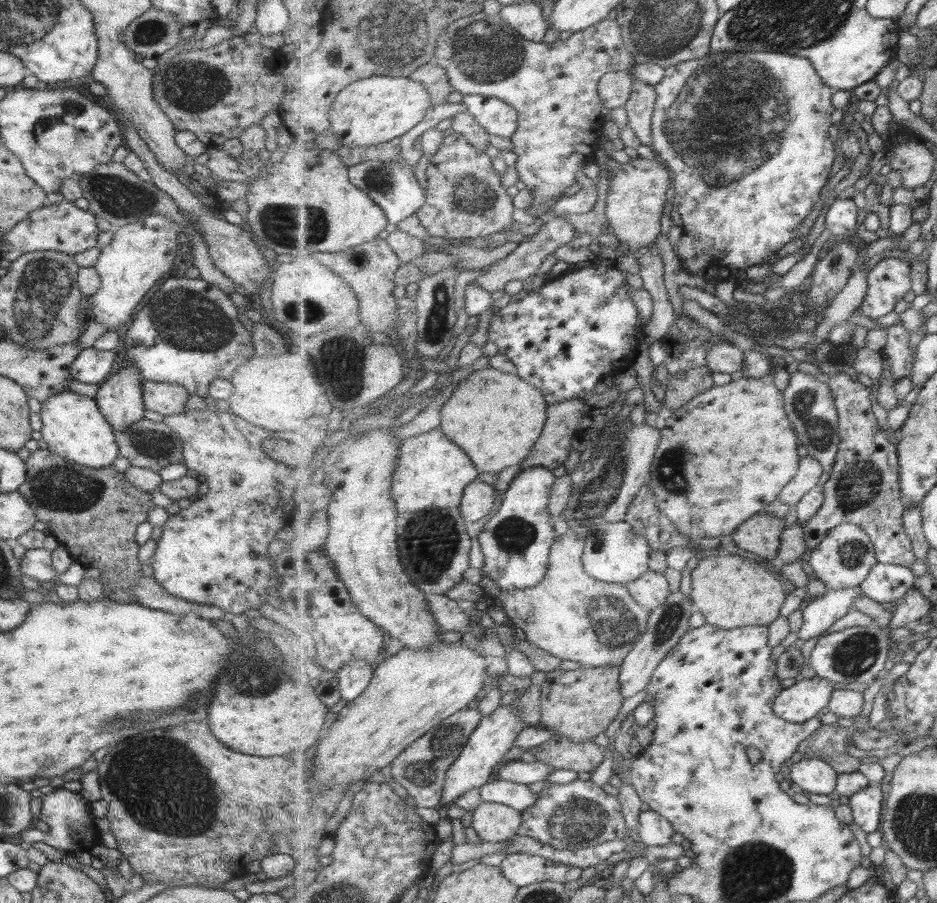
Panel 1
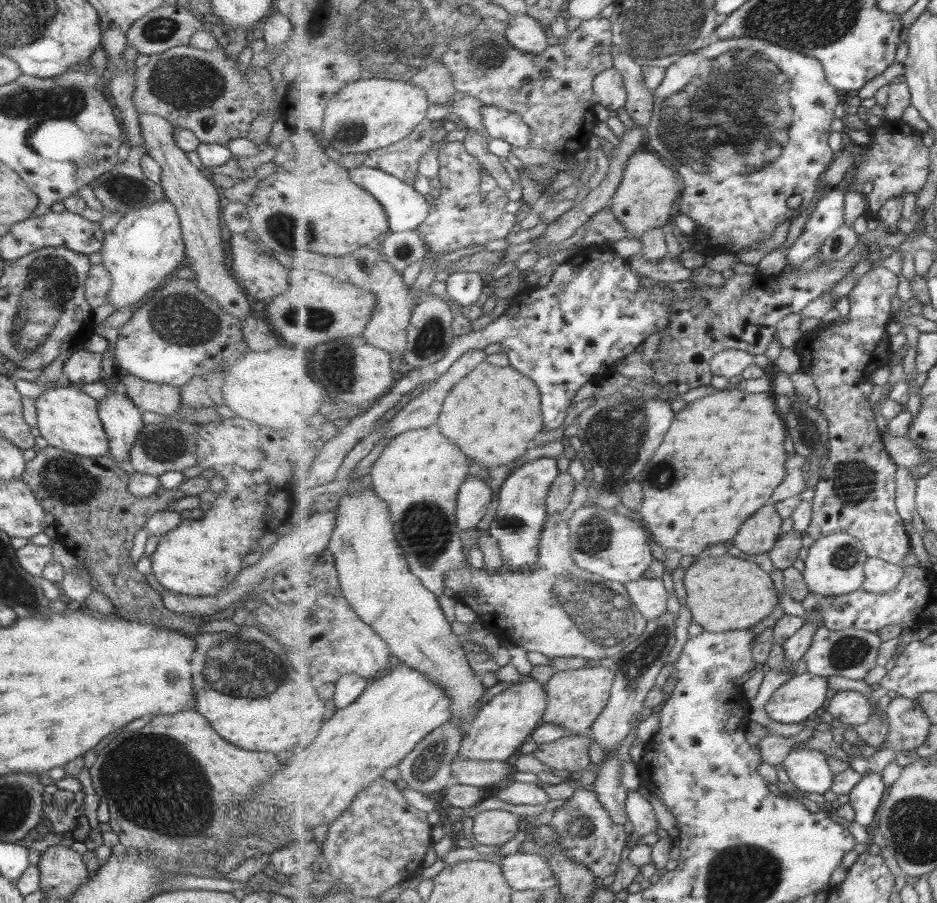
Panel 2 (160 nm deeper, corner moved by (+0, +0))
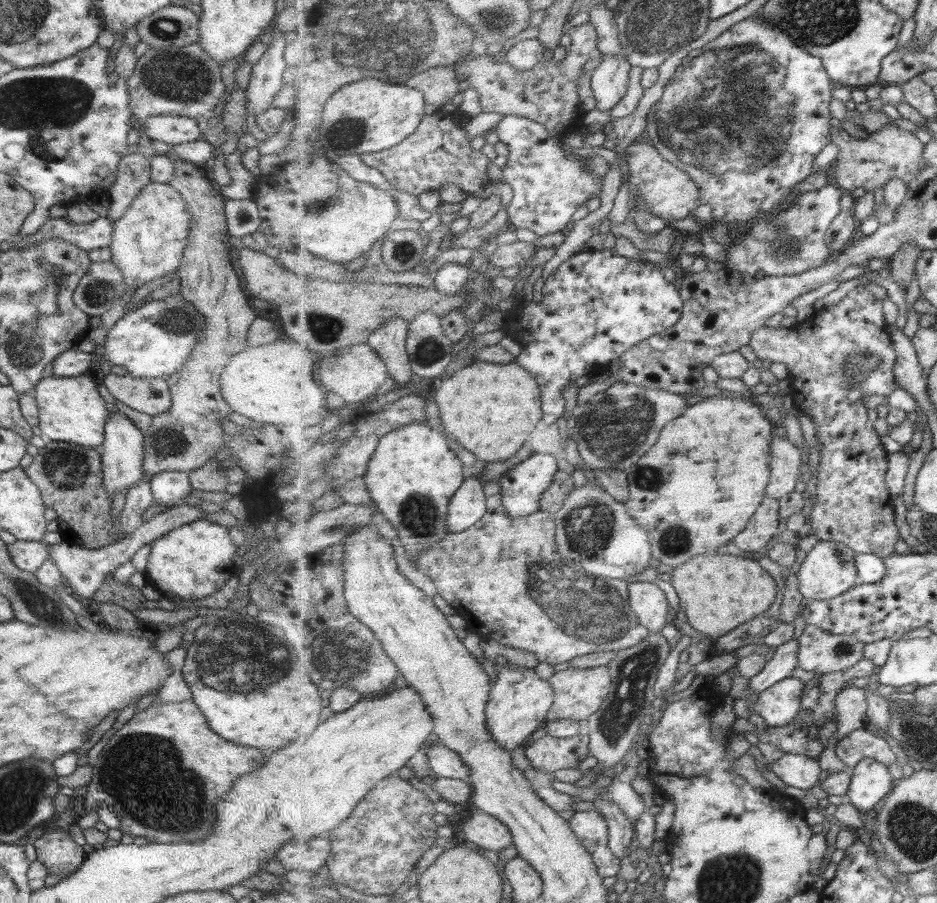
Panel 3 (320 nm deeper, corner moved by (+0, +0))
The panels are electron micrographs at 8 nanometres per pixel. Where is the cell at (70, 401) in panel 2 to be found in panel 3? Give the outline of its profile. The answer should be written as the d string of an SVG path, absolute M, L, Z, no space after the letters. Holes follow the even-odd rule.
M92 373L63 377L40 378L34 386L33 398L38 410L38 424L46 441L75 444L81 448L100 449L103 427L108 413L105 401L97 391L98 385Z

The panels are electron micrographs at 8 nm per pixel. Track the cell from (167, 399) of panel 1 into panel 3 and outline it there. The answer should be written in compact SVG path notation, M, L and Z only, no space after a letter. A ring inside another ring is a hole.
M101 374L103 386L114 400L151 417L161 415L170 407L170 392L159 377L118 376Z

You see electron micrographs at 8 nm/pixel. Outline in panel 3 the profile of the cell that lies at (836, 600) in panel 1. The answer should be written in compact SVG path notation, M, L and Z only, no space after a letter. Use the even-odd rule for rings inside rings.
M798 638L791 639L789 642L775 648L766 667L748 682L750 690L760 694L780 680L791 677L793 670L799 667L799 649Z

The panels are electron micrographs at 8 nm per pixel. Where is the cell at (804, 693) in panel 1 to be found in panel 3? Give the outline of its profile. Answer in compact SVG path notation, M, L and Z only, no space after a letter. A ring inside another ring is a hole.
M793 677L784 678L771 685L758 695L753 705L755 713L762 717L769 727L788 725L803 710L805 685L799 678Z

